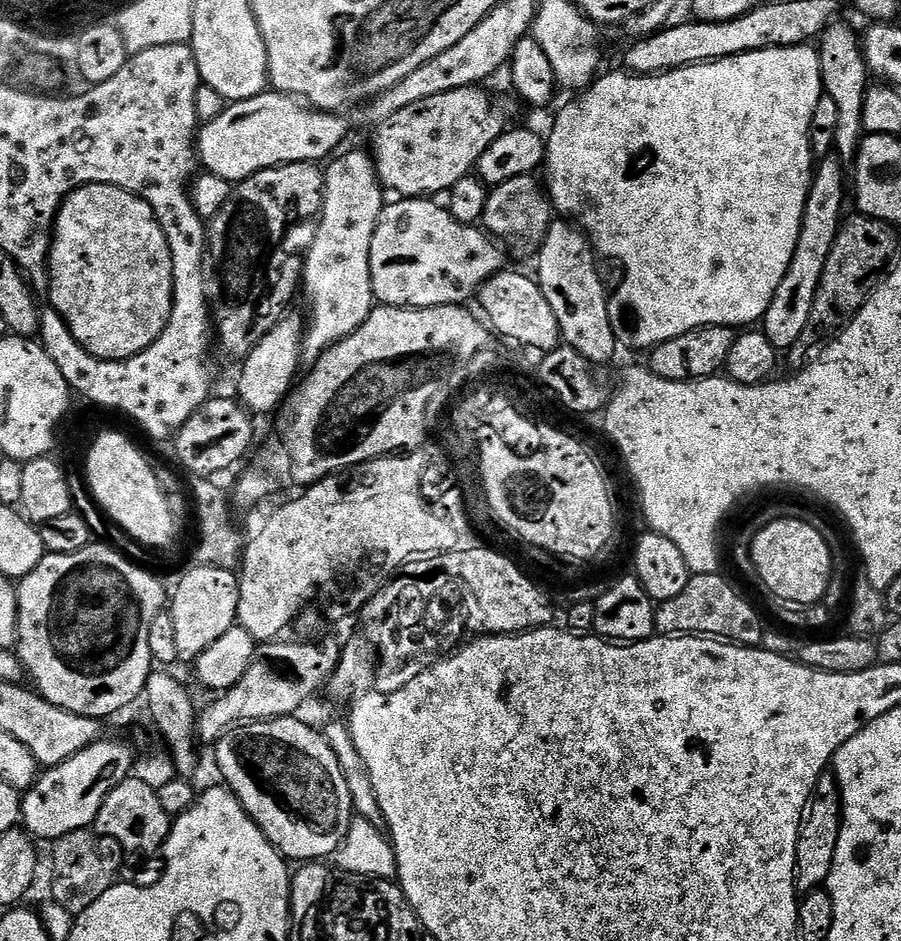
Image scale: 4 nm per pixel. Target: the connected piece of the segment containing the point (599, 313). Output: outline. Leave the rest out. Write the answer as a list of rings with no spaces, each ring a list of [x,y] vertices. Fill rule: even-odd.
[[[556,218],[540,244],[539,256],[540,265],[534,271],[534,276],[542,294],[546,294],[546,302],[550,302],[550,310],[554,310],[554,318],[558,318],[563,343],[578,350],[578,354],[582,354],[582,358],[594,366],[610,363],[616,356],[618,332],[616,328],[612,329],[612,316],[608,313],[610,292],[604,289],[592,241],[575,223]]]

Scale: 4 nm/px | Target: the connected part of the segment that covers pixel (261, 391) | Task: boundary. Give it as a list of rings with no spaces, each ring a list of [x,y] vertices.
[[[285,314],[257,342],[249,356],[243,357],[244,369],[240,372],[238,399],[249,413],[257,414],[256,412],[272,411],[275,413],[294,386],[294,381],[297,379],[296,367],[302,364],[302,345],[306,331],[306,320],[303,315],[292,315]]]

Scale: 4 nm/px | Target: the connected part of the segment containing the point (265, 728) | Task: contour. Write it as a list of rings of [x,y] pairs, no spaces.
[[[282,716],[278,720],[253,720],[229,728],[219,740],[215,741],[216,764],[220,767],[221,774],[224,775],[223,783],[236,795],[238,802],[246,810],[246,814],[260,827],[262,834],[275,846],[281,856],[292,862],[295,862],[295,860],[300,860],[296,862],[320,862],[336,853],[338,846],[346,838],[354,819],[352,798],[346,778],[343,777],[343,770],[338,764],[338,758],[335,757],[334,750],[328,744],[323,731],[316,729],[315,732],[310,725],[303,724],[302,721],[296,719],[300,718]]]

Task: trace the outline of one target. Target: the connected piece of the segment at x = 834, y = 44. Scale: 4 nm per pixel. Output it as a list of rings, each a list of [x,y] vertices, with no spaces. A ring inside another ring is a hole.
[[[833,22],[818,40],[820,54],[820,77],[824,83],[823,93],[833,99],[838,110],[838,130],[834,137],[834,148],[841,161],[848,162],[860,148],[860,141],[865,135],[862,122],[862,106],[870,87],[870,71],[864,58],[861,37],[852,28],[841,22]]]

